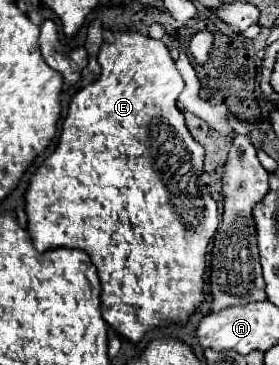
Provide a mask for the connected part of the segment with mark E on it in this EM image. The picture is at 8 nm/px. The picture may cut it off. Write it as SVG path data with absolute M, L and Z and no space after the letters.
M114 33L114 43L112 45L102 45L98 53L98 61L102 65L100 77L78 91L70 103L68 115L62 125L62 133L58 139L58 147L54 153L44 161L44 165L32 175L28 191L26 191L26 215L28 215L28 233L32 237L34 247L44 253L50 249L66 247L66 249L82 249L84 253L90 255L90 261L94 263L100 285L102 285L102 317L104 321L126 341L130 343L140 343L142 337L148 331L154 331L164 325L186 325L190 315L196 313L196 309L204 303L204 273L206 273L206 249L210 239L214 237L218 229L218 209L216 201L210 197L206 185L202 183L202 173L204 173L204 147L194 141L190 135L184 115L176 107L176 97L184 89L184 79L178 73L166 45L162 41L150 39L148 35L142 33Z

